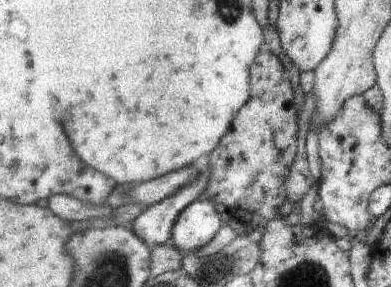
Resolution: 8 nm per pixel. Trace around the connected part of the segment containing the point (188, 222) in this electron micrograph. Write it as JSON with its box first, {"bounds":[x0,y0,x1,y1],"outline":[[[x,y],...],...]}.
{"bounds":[170,199,223,254],"outline":[[[195,199],[177,217],[170,243],[184,254],[194,254],[211,242],[223,225],[220,214],[209,199]]]}

